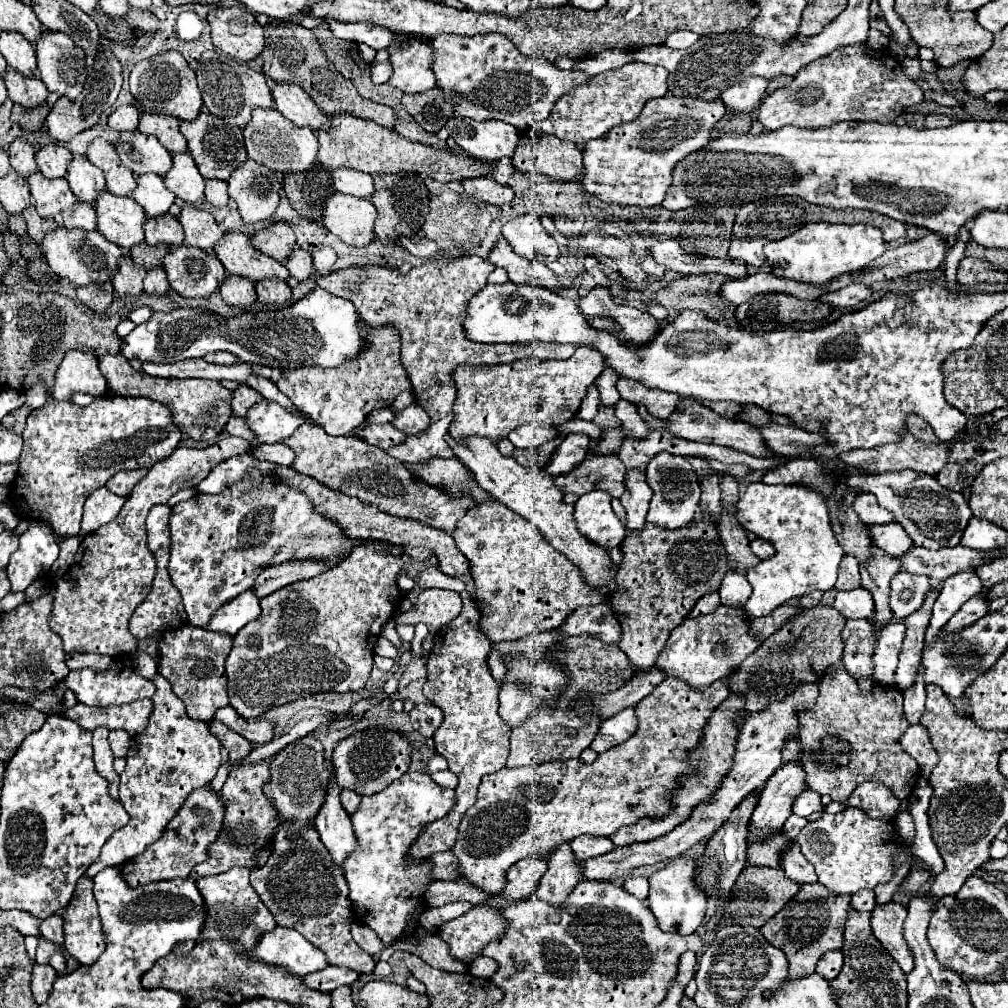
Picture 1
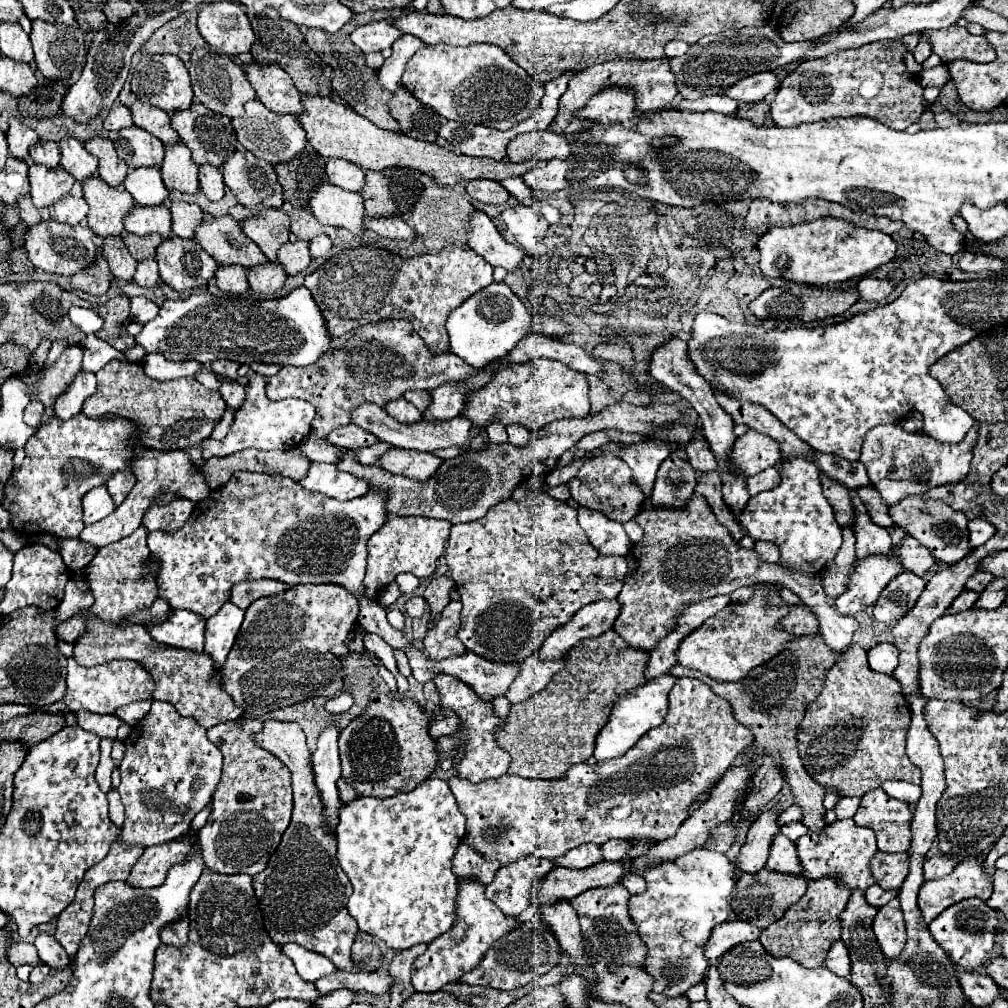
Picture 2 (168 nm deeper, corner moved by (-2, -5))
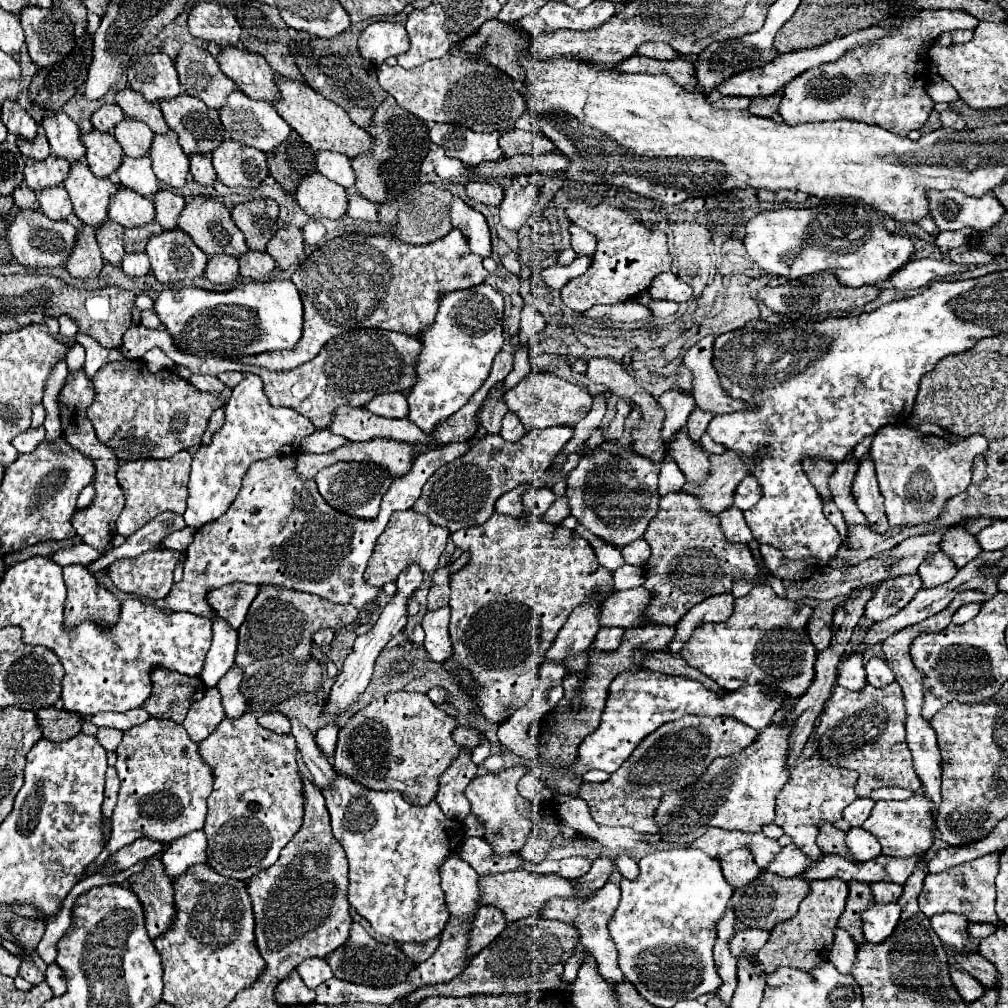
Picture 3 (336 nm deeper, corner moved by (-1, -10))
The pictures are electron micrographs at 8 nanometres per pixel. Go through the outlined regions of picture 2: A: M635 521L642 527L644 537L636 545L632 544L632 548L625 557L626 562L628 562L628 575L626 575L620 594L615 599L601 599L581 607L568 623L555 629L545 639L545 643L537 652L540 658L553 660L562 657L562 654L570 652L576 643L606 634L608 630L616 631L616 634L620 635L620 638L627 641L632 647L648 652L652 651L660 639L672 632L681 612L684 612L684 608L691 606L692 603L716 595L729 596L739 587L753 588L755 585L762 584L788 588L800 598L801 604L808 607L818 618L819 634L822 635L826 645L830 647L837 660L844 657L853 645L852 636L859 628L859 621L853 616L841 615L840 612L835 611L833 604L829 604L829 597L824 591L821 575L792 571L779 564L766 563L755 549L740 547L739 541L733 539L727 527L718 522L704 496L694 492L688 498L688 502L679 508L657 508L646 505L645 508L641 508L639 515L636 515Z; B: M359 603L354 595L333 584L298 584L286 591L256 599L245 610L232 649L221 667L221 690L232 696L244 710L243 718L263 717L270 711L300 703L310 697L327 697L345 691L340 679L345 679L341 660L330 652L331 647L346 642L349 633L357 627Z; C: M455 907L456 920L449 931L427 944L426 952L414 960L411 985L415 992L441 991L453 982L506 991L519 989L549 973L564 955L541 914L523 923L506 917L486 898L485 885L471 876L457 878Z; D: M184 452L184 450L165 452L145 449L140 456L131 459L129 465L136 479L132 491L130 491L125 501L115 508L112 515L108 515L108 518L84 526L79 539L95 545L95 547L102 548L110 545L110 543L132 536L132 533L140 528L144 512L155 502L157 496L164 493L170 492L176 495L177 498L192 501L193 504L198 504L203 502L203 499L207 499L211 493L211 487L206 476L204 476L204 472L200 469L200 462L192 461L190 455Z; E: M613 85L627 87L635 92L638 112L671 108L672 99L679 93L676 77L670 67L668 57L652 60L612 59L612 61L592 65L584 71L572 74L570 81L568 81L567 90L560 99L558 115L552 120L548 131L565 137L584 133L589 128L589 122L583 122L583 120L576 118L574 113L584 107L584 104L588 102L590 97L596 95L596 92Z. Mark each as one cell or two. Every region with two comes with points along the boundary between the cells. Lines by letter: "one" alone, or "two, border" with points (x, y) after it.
A: two, border (617, 597), (621, 607), (613, 623), (613, 629)
B: one
C: two, border (521, 922), (502, 934), (487, 949), (477, 964), (465, 972), (457, 981)
D: one
E: one

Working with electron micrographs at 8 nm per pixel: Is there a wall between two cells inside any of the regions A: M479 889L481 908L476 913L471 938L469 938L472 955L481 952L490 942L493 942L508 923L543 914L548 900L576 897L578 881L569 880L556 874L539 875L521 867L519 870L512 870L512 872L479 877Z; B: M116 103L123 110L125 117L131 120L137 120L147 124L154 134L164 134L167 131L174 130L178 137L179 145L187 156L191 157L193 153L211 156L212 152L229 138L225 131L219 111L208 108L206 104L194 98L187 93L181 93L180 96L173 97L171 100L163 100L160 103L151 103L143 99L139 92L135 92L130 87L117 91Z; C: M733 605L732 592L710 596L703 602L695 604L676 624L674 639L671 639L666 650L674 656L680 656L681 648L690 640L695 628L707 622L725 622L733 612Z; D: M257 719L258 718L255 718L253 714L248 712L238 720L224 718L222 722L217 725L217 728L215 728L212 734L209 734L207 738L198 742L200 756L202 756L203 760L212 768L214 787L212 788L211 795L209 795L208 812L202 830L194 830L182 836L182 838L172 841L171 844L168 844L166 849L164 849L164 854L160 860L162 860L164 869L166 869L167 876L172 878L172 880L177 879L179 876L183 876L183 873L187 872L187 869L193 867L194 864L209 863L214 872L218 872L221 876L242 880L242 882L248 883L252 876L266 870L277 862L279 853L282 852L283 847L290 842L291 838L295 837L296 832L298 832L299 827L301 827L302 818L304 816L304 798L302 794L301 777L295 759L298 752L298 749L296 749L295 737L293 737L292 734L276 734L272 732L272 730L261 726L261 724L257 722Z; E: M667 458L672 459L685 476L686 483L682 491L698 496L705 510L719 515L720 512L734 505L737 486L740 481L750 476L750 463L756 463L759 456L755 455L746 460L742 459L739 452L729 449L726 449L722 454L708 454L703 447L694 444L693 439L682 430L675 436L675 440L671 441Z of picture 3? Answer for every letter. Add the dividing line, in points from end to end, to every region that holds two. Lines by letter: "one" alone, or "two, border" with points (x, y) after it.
A: two, border (481, 905), (491, 904), (497, 907), (508, 922)
B: two, border (160, 103), (160, 112), (169, 128)
C: one
D: two, border (202, 828), (207, 843), (205, 850), (207, 862)
E: two, border (708, 454), (709, 467), (706, 478), (698, 481), (686, 481)

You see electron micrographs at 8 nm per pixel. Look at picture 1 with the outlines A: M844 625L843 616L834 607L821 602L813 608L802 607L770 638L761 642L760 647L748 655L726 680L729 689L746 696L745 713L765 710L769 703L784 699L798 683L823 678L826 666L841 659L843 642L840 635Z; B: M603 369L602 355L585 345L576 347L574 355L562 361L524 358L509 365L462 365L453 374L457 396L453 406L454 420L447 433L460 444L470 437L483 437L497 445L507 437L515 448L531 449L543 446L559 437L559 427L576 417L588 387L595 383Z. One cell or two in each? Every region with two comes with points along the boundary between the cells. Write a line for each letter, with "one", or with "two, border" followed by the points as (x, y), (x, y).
A: one
B: two, border (558, 429), (550, 425), (531, 422), (514, 427), (507, 434), (507, 437)

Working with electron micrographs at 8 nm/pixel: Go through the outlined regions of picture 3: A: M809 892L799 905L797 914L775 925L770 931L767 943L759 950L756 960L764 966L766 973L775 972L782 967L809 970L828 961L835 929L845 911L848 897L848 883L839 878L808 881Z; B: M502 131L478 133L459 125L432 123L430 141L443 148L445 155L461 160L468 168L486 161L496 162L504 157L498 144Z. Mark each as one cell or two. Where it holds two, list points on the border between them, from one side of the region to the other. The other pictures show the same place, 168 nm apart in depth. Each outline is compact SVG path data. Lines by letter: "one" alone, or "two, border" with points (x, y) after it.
A: one
B: one

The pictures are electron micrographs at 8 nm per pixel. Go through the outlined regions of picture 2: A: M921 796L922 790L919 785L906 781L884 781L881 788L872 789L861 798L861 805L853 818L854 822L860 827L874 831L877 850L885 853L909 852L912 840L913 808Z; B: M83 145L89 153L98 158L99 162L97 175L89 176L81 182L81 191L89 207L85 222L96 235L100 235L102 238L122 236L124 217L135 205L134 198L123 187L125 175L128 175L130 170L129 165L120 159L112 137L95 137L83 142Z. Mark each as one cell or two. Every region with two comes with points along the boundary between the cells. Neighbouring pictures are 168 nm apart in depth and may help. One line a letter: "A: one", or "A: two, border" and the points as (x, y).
A: two, border (881, 787), (893, 798), (904, 800), (913, 807)
B: two, border (97, 175), (109, 184), (122, 184)

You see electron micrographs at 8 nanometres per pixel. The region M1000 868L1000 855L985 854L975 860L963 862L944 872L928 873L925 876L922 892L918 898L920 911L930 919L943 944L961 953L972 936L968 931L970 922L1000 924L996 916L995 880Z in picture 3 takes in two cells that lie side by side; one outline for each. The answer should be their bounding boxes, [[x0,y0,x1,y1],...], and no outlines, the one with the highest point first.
[[918,854,1000,924],[930,913,972,953]]

